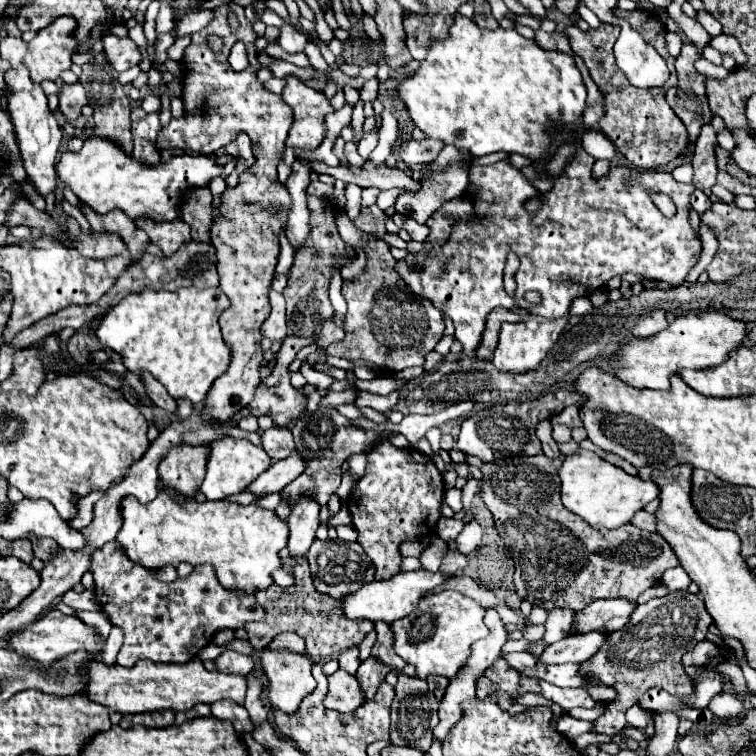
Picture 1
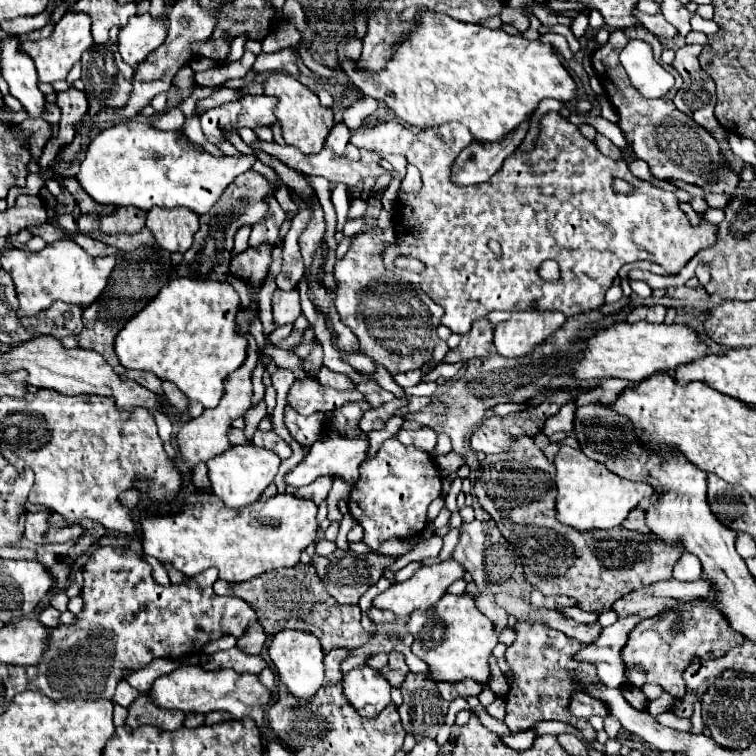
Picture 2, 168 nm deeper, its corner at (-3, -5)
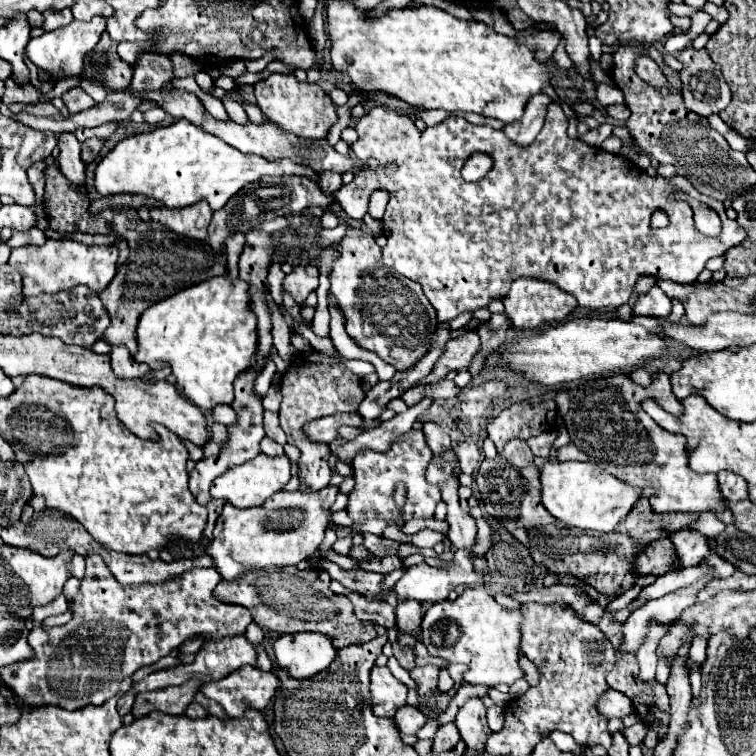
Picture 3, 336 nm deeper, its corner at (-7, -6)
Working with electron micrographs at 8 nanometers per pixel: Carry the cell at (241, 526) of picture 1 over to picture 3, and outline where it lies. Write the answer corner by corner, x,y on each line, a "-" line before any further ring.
327,486
313,494
277,492
271,500
247,510
225,502
219,516
221,526
213,530
213,542
209,542
203,552
215,560
215,568
223,580
235,580
265,566
295,566
311,558
319,548
325,528
329,526
325,504
333,504
337,492
339,488
335,486

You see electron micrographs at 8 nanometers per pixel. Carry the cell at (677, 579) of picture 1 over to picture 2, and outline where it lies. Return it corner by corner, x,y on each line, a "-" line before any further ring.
683,553
681,559
675,563
675,569
673,569
673,577
675,579
683,579
683,581
695,581
703,575
703,569
701,569
701,563
699,559
693,555
693,553

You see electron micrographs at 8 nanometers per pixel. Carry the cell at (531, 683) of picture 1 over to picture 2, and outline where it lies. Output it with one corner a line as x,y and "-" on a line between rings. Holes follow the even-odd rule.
517,621
515,623
515,633
517,639
515,643
507,649
505,657
507,663
515,671
515,683
511,685
509,693
505,695
505,723
507,727
517,733
517,731
527,731
539,721
563,721
567,725
573,725
577,731
583,733
583,739
587,743
597,741
597,733
591,727
587,719
577,719
569,713
569,703
575,693
583,693
583,687
579,683
599,683
599,677
595,675
595,667
591,663
579,663
575,661
575,655
579,649
585,645
567,637
561,631
555,631
547,627
545,623
531,623
531,621
-
555,671
571,671
571,675
583,673
585,679
563,679
555,675

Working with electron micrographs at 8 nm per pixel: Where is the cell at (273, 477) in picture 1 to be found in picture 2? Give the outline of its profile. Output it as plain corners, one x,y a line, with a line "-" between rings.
367,433
347,437
347,439
345,437
321,439
309,449
307,457
293,471
289,471
285,475
285,483
293,485
293,487
303,487
303,485
309,485
311,481
315,481
317,477
337,475
337,477
343,477
349,485
353,485
359,479
359,465
361,465
361,461
367,459
367,451
369,451
369,435

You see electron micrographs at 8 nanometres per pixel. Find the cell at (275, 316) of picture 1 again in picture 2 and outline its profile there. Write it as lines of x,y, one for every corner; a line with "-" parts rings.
277,289
273,295
273,317
277,325
287,325
293,323
301,315
301,305
299,305
299,291
281,291

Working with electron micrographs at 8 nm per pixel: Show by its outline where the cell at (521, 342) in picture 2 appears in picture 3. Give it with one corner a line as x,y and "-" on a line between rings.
515,280
511,292
503,300
505,316
509,318
513,328
539,328
541,324
553,324
565,320
575,308
575,298
555,284
547,284
545,280

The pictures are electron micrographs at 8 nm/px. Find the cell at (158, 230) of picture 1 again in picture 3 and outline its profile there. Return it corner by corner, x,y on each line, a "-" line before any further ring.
195,204
191,208
151,208
151,220
161,222
169,230
173,230
179,236
193,238
193,240
205,240
207,236
207,226
211,222
211,208
209,204

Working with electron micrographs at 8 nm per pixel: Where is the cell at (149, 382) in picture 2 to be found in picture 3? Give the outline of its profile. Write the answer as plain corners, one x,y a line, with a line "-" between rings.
112,346
111,366
114,373
123,379
141,378
151,372
145,363
137,363
125,346

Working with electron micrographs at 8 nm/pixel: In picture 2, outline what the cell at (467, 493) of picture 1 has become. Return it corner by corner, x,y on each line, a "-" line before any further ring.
460,528
451,529
443,537
443,548
437,557
424,559
421,561
421,563
423,565
430,566
433,564
440,563
441,561
447,560
450,557
452,557
452,553
459,540
459,529

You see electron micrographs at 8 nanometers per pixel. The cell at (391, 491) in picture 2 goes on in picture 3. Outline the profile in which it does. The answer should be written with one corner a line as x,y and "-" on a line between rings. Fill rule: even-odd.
409,430
403,434
393,448
387,452
359,452
355,456
351,468
355,478
355,488
349,494
347,502
347,514
353,522
363,522
371,518
387,520
387,522
409,522
413,518
433,518
435,506
441,502
441,490
435,484
429,484
425,478
425,470
433,460
433,452
425,442
425,434
421,430
-
395,484
405,484
407,498
405,508
397,508
395,504

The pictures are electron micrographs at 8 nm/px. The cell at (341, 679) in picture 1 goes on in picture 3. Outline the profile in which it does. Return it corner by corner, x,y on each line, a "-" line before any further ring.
373,666
371,670
371,712
375,716
393,718
395,710
405,704
407,686
401,684
387,666

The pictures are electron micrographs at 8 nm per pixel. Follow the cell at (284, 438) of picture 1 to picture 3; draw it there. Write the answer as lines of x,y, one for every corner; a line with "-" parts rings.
267,436
261,440
261,452
265,452
265,454
271,454
271,456
279,456
279,454
285,454
283,446
281,446
281,444
277,444
275,440
267,438

